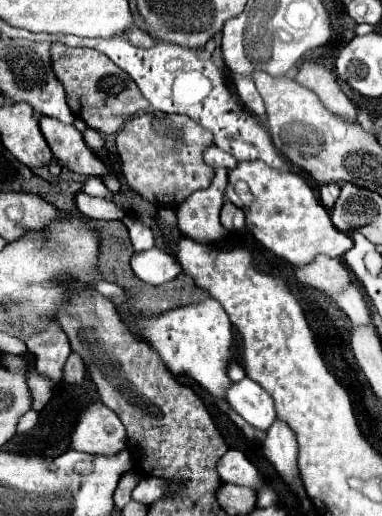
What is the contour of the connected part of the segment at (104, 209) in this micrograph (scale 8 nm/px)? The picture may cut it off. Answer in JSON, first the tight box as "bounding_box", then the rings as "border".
{"bounding_box":[75,192,123,219],"border":[[[84,192],[77,193],[75,197],[77,201],[77,209],[83,217],[89,217],[89,219],[119,219],[123,215],[123,211],[113,203],[113,201],[107,201],[107,199],[99,199],[99,197],[89,197]]]}

